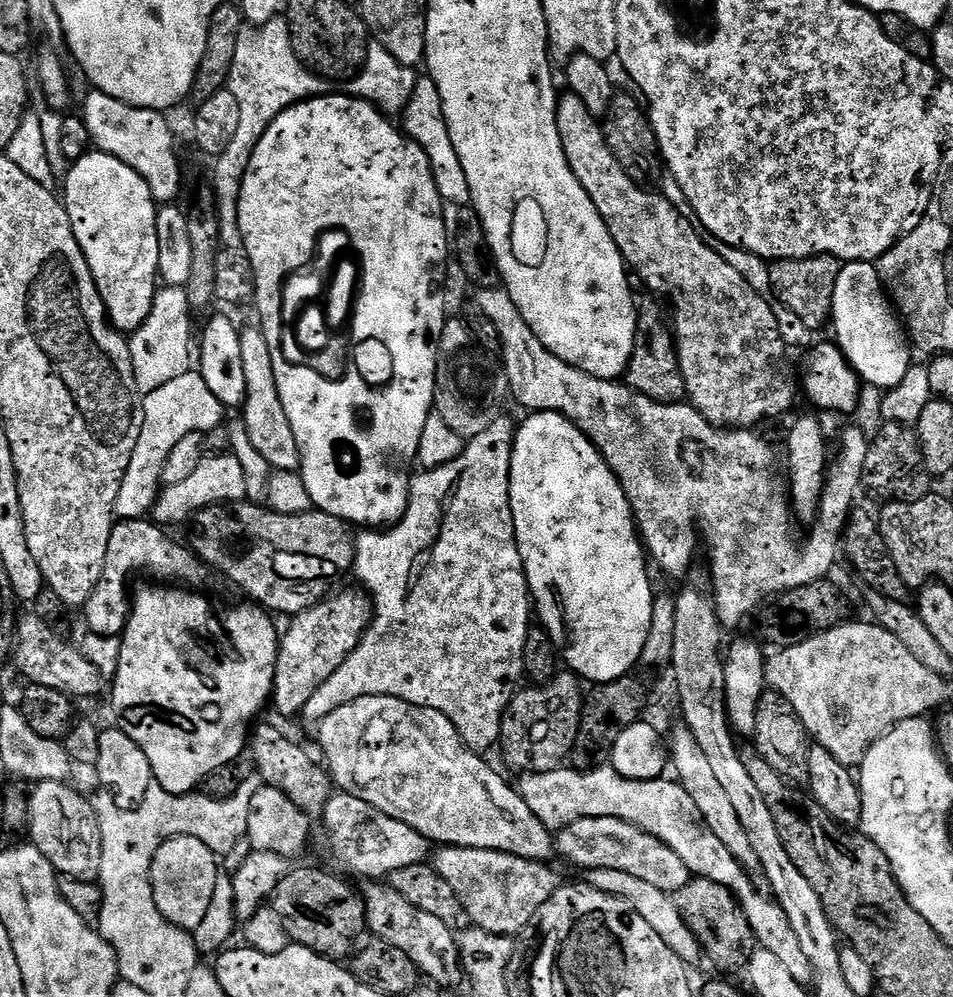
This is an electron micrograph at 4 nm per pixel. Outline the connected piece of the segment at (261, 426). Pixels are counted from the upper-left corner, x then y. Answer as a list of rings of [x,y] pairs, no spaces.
[[[245,327],[241,331],[240,341],[246,388],[246,398],[242,405],[243,431],[248,432],[254,449],[266,458],[272,470],[296,472],[300,466],[300,451],[298,442],[294,438],[294,430],[290,430],[290,418],[286,418],[286,410],[282,410],[282,398],[278,394],[278,386],[274,378],[272,351],[268,345],[268,337],[259,327],[248,329]]]

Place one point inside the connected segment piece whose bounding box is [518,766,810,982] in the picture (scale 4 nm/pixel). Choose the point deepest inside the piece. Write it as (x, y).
(662, 808)

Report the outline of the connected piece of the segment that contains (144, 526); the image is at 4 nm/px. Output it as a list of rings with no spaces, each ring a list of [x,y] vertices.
[[[148,518],[139,520],[120,520],[113,523],[112,533],[110,534],[110,546],[106,550],[106,566],[102,570],[102,578],[98,582],[98,586],[93,590],[92,596],[84,603],[82,615],[88,623],[86,626],[88,632],[93,632],[99,636],[118,636],[124,635],[124,627],[128,625],[128,614],[130,611],[130,588],[128,592],[128,579],[131,578],[132,572],[136,572],[139,568],[148,568],[152,564],[152,559],[156,556],[156,572],[161,581],[175,582],[180,586],[187,586],[192,590],[203,589],[203,584],[210,577],[210,569],[208,565],[200,561],[196,553],[191,547],[180,544],[175,544],[170,537],[167,536],[167,531],[162,530],[161,525],[153,522]]]

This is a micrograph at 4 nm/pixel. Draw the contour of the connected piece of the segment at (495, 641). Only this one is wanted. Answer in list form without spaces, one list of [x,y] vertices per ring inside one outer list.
[[[498,418],[490,426],[486,426],[486,430],[482,430],[476,436],[473,436],[464,445],[464,451],[460,453],[458,458],[454,458],[450,462],[446,462],[442,466],[437,468],[429,468],[427,470],[420,470],[411,477],[408,486],[408,505],[404,511],[404,517],[395,524],[395,526],[389,527],[388,530],[392,534],[392,556],[388,556],[388,560],[384,560],[384,564],[380,564],[380,560],[376,560],[376,564],[366,566],[362,568],[362,575],[364,575],[363,587],[370,593],[372,603],[374,605],[374,611],[372,613],[372,622],[368,627],[367,632],[364,633],[360,640],[360,644],[352,653],[346,658],[344,662],[331,674],[330,678],[326,679],[326,682],[322,682],[318,690],[314,692],[314,696],[310,698],[305,704],[304,711],[302,713],[303,719],[313,720],[313,722],[319,722],[325,719],[330,713],[338,708],[338,706],[346,706],[346,702],[355,703],[358,698],[363,696],[379,696],[381,694],[385,696],[399,696],[401,698],[410,698],[413,704],[423,704],[430,706],[434,710],[438,710],[442,714],[446,714],[446,718],[450,718],[450,722],[454,724],[458,730],[458,734],[464,740],[466,747],[472,749],[473,752],[481,754],[487,753],[487,748],[495,749],[500,739],[500,723],[504,717],[504,711],[506,706],[512,701],[512,697],[516,695],[518,691],[518,685],[521,683],[524,676],[524,667],[522,666],[522,650],[526,646],[526,638],[528,637],[528,629],[530,627],[530,621],[528,621],[528,612],[530,616],[530,593],[528,591],[528,579],[524,573],[524,563],[520,557],[520,551],[516,545],[516,535],[514,534],[514,518],[512,517],[512,511],[510,510],[510,462],[512,461],[512,442],[514,439],[514,424],[510,421],[504,420],[505,418]]]

